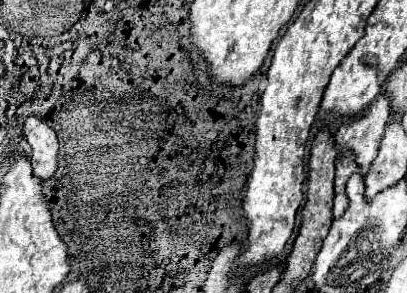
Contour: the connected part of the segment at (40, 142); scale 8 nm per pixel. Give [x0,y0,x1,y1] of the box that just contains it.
[24,116,58,180]

